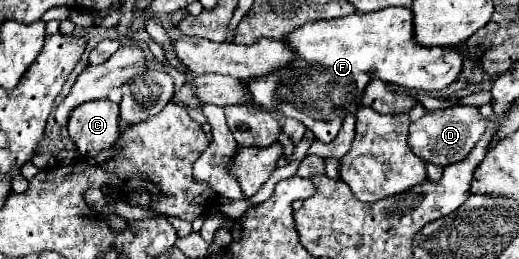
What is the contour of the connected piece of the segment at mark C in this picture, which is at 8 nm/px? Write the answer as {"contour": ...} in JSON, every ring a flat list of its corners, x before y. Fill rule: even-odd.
{"contour":[[94,100,76,106,68,118,68,132,82,156,96,156,118,140,118,104]]}

